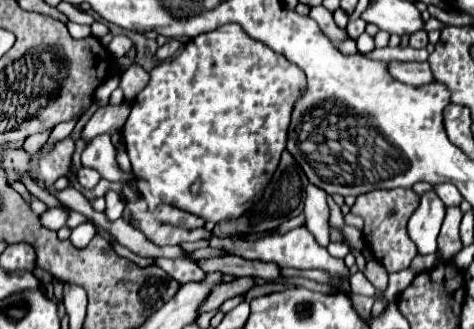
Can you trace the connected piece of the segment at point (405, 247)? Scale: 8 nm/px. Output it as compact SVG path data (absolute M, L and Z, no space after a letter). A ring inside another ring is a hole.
M391 189L391 191L371 191L371 193L363 193L357 197L355 205L351 207L351 213L361 215L365 225L363 225L363 235L365 241L369 243L369 247L373 249L375 259L389 271L401 271L407 269L413 261L413 257L417 255L417 247L415 243L409 239L407 235L407 221L413 215L413 209L417 207L419 197L415 195L413 189ZM389 211L395 211L395 215L389 215Z

